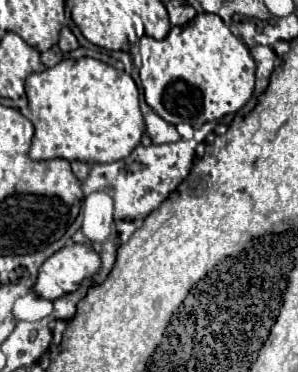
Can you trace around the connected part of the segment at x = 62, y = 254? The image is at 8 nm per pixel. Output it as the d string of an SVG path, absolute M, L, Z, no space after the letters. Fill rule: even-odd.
M89 244L63 246L59 252L49 256L33 284L33 292L45 300L57 300L79 288L85 278L91 278L101 266L99 254Z

